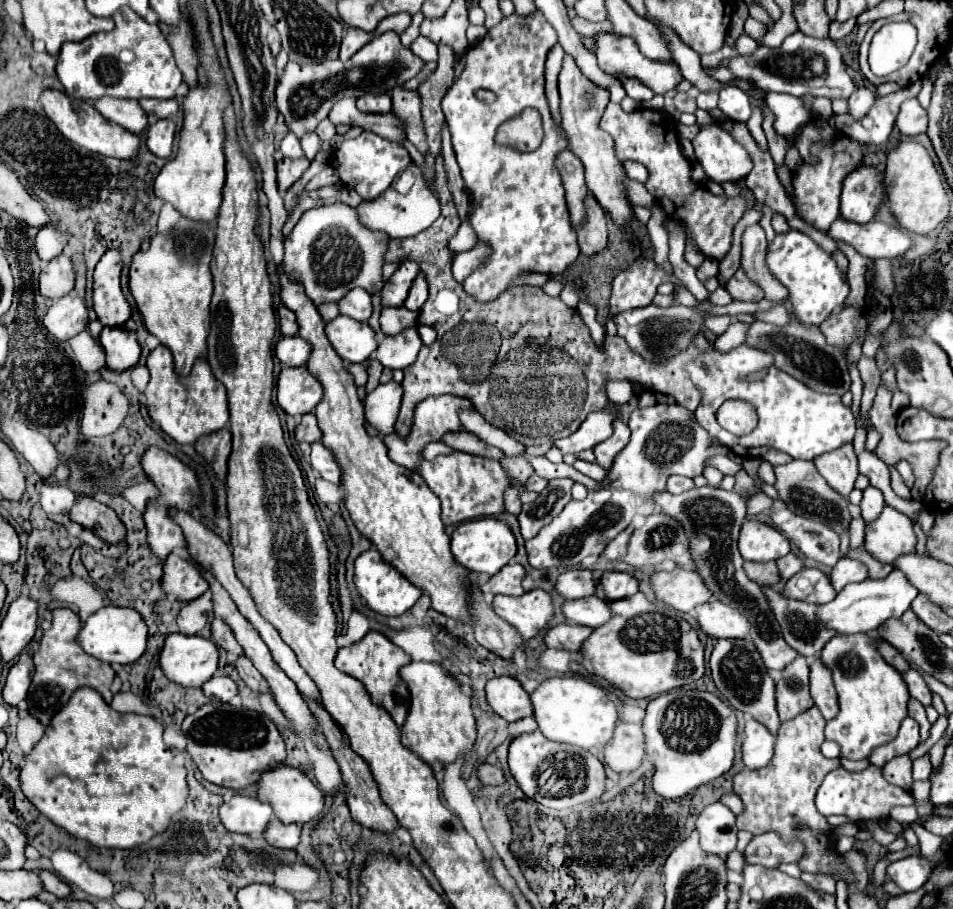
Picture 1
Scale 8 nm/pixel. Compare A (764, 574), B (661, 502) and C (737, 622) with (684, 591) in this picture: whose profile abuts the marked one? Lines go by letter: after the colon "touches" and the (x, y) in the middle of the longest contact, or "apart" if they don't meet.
A: apart
B: touches (703, 581)
C: touches (703, 603)

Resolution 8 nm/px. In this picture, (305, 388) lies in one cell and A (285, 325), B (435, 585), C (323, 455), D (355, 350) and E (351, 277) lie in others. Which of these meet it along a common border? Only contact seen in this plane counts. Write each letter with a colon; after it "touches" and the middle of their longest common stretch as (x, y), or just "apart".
A: apart
B: touches (319, 383)
C: apart
D: apart
E: apart

